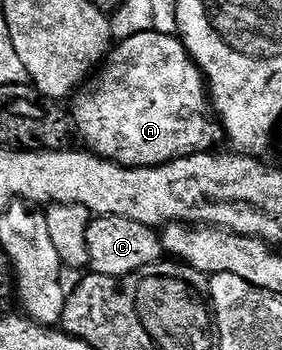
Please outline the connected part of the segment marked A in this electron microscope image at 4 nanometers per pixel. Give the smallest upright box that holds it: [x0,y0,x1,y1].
[72,29,224,166]

